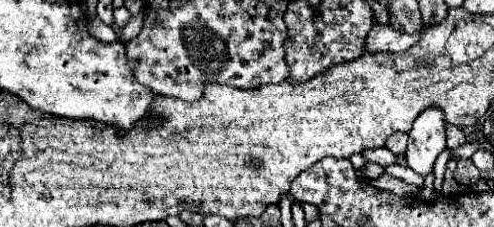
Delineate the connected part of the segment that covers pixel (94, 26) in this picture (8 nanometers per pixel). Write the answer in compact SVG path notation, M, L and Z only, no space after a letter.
M97 16L89 19L88 28L90 34L102 42L112 43L119 41L118 34L114 29L104 24Z

